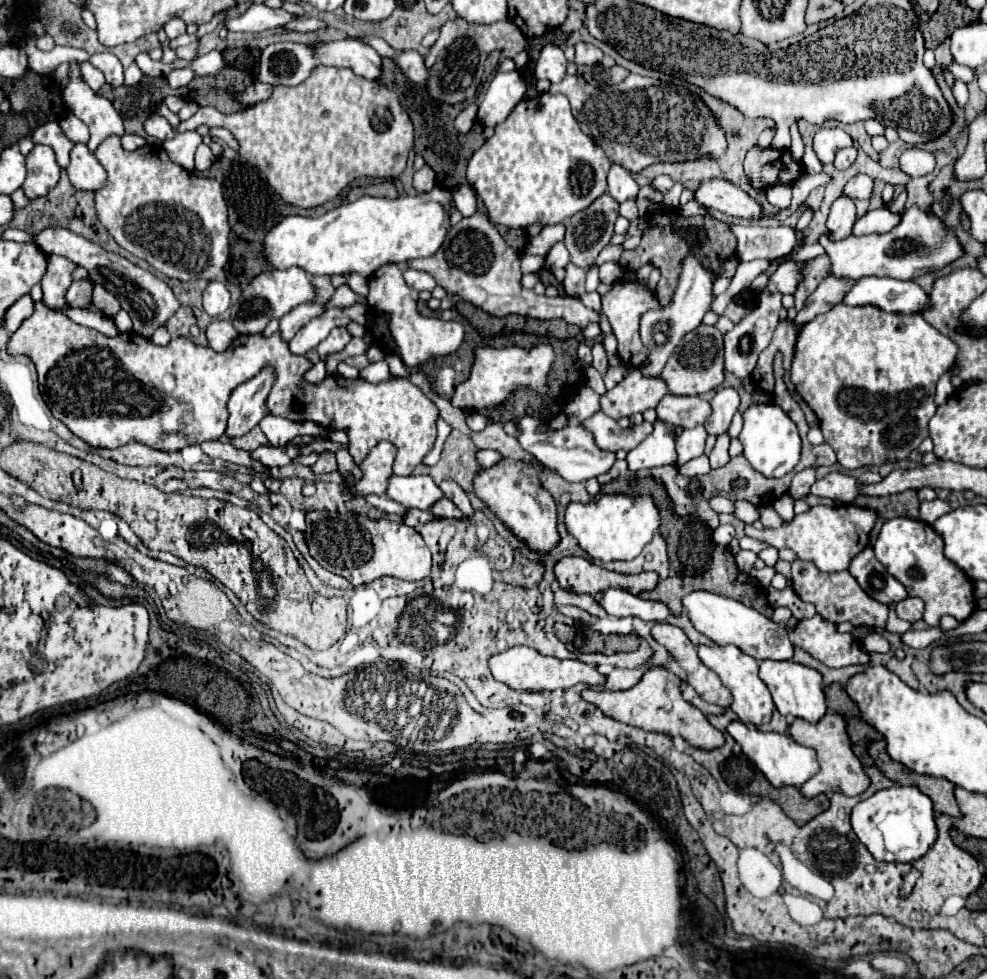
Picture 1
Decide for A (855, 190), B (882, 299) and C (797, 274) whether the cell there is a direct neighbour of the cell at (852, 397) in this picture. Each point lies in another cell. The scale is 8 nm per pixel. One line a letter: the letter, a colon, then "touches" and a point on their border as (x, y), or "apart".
A: apart
B: touches (881, 309)
C: apart

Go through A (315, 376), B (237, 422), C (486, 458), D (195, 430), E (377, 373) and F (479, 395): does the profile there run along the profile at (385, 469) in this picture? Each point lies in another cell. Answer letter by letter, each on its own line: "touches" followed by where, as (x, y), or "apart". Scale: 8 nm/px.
A: apart
B: apart
C: apart
D: touches (378, 443)
E: apart
F: apart

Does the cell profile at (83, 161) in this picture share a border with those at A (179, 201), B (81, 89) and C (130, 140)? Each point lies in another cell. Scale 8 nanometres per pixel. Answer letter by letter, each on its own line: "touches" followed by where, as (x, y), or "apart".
A: touches (104, 169)
B: touches (89, 149)
C: apart

